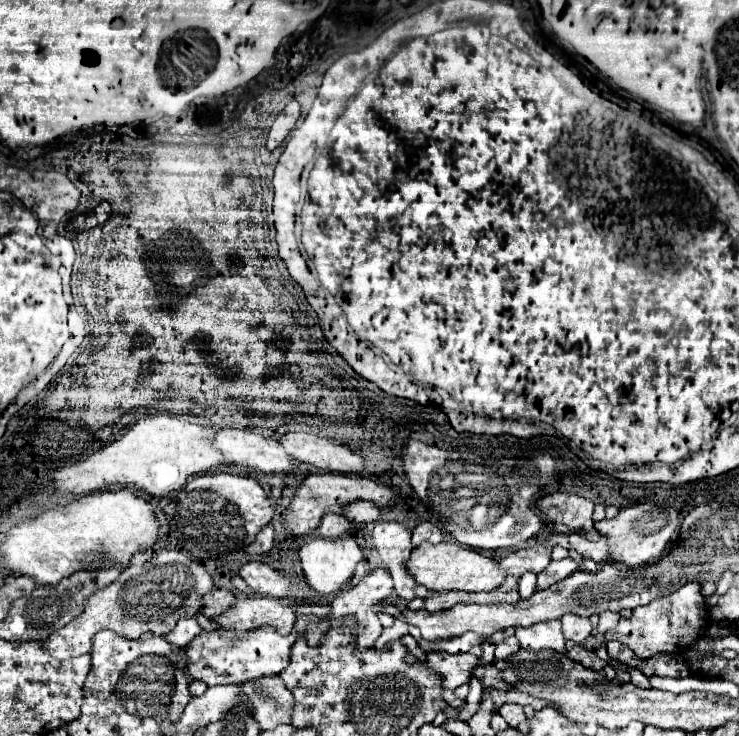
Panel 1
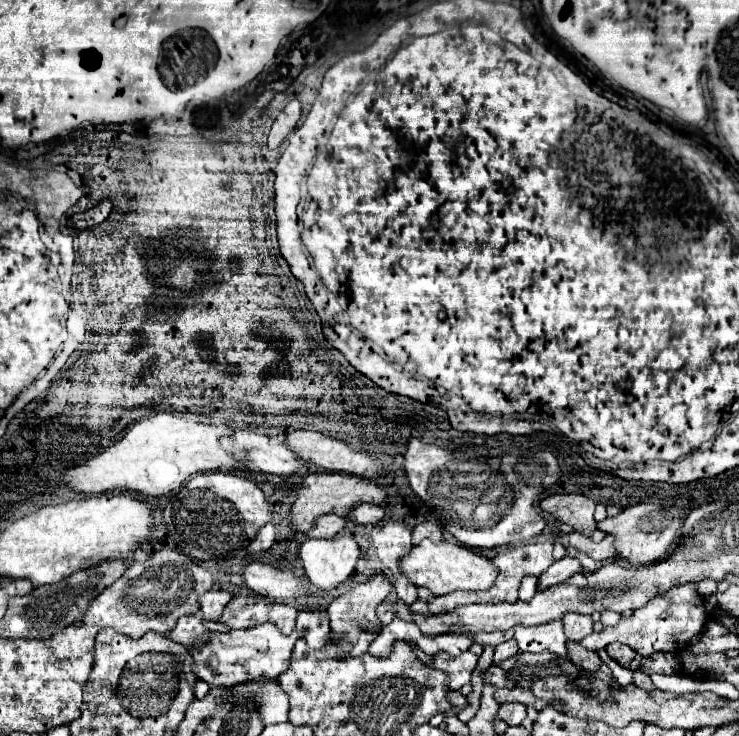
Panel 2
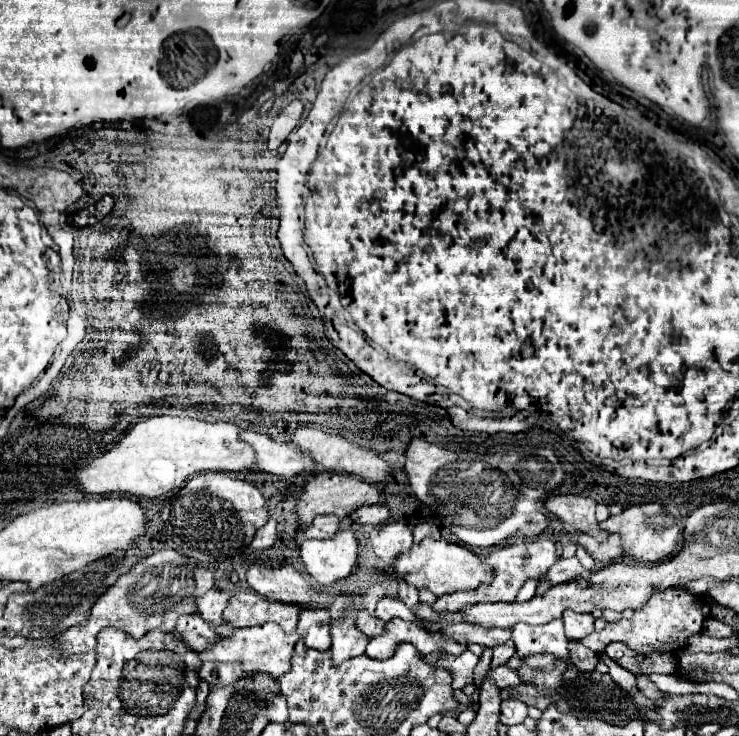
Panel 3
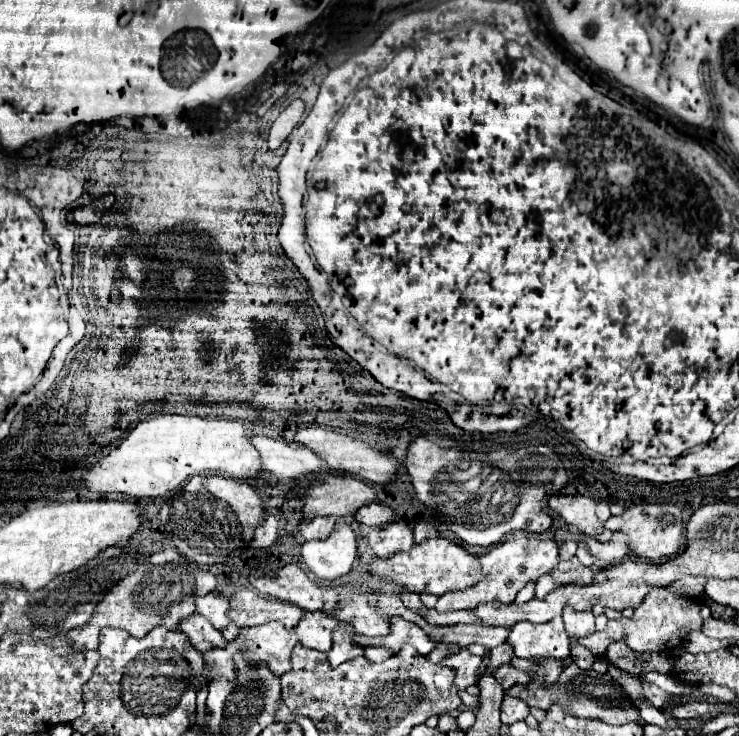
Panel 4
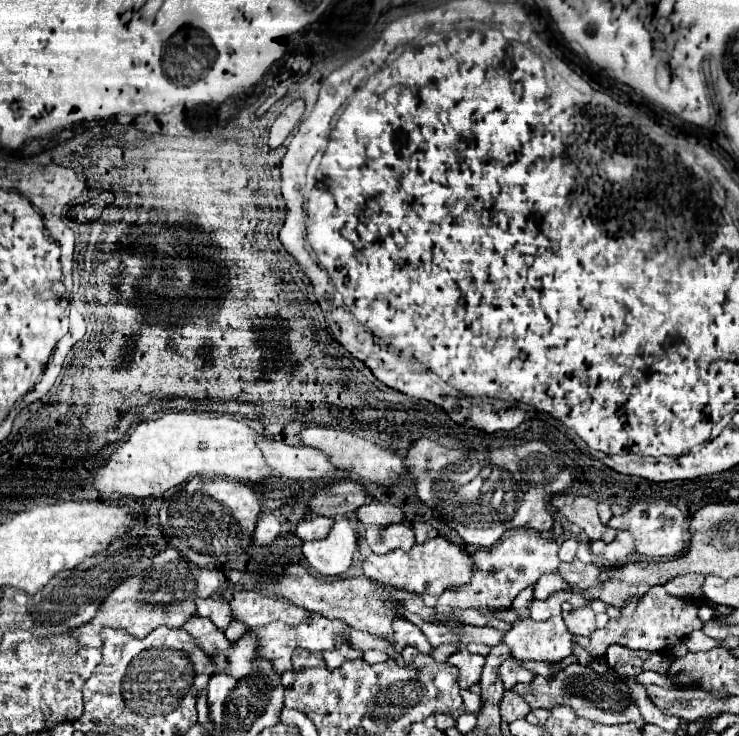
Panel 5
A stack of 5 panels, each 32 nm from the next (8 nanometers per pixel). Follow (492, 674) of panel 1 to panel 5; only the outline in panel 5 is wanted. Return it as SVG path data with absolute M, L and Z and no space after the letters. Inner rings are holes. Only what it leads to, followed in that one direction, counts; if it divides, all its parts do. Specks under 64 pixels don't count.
M508 658L508 660L504 660L504 664L500 666L500 678L504 680L504 686L506 688L514 688L516 684L520 684L520 682L532 682L534 678L536 678L536 674L532 672L532 670L528 670L528 668L524 668L522 664L520 664L520 660L516 660L516 658Z

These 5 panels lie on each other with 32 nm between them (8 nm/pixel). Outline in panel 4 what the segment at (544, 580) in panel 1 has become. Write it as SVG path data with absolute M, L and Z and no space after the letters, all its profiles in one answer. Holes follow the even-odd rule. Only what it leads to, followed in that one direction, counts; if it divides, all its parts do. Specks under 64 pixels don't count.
M574 556L572 560L560 562L556 566L556 572L552 574L556 582L562 584L578 584L578 586L590 586L594 584L594 576L596 576L596 568L594 566L584 566L580 564L580 560Z

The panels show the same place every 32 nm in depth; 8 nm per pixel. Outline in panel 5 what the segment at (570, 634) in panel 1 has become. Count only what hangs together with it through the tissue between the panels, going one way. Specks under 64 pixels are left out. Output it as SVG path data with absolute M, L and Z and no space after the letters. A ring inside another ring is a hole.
M570 602L562 604L562 618L568 626L568 630L574 636L588 636L596 630L596 622L594 622L594 610L590 606L582 606L582 608L574 608Z

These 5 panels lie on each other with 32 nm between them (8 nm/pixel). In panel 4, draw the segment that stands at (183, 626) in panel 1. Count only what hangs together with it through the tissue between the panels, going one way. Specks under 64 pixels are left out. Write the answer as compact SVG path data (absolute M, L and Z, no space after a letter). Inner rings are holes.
M192 614L192 616L184 618L180 622L178 630L182 630L192 640L192 644L196 644L196 648L200 648L200 652L210 652L214 648L224 648L226 646L226 638L222 636L222 632L216 630L200 614Z

